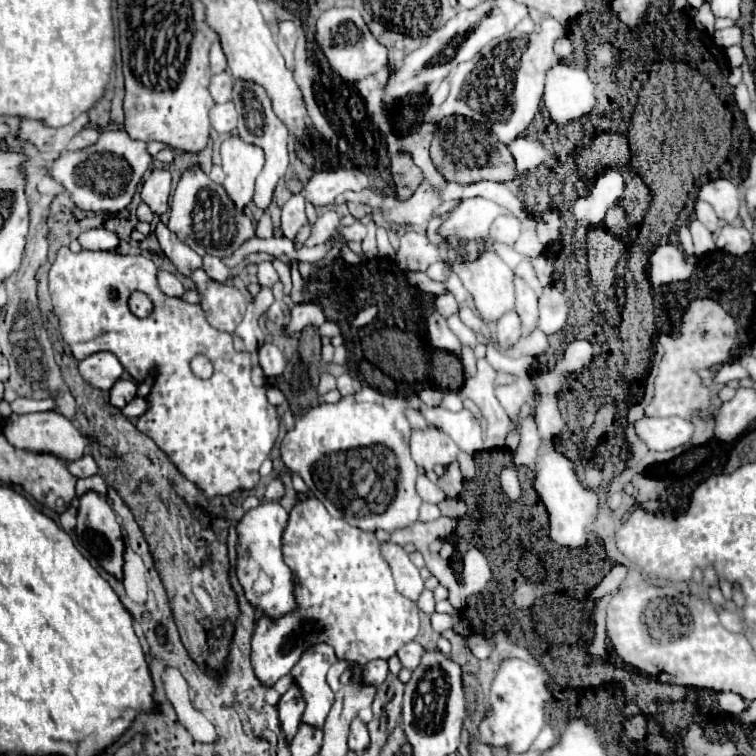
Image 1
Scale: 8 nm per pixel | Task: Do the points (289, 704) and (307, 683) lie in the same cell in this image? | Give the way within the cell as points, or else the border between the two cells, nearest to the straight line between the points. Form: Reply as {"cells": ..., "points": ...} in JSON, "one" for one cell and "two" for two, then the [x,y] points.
{"cells":"two","points":[[293,684],[296,684],[298,686],[298,689],[300,689],[300,691],[302,692],[302,697],[305,701],[304,721]]}

